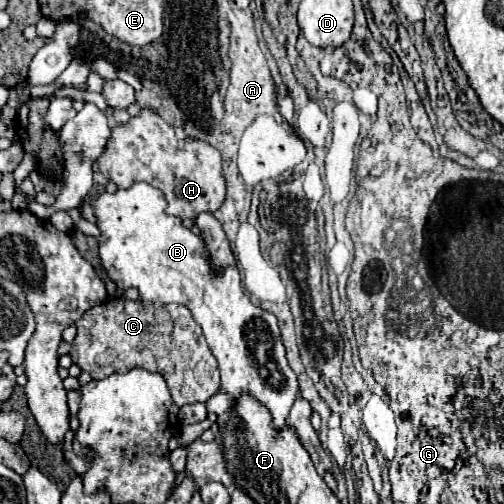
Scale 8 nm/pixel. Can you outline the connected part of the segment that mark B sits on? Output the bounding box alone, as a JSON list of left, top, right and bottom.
[94,182,298,430]

